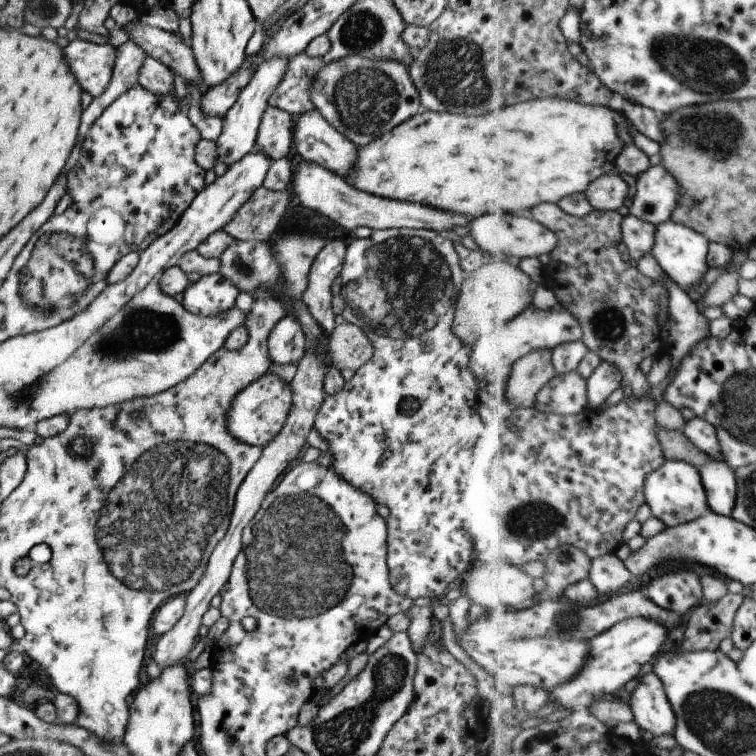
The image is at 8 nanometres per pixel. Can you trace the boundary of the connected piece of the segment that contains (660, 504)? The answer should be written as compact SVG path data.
M668 459L667 464L658 472L650 474L646 484L646 497L653 515L672 528L701 519L711 509L701 470L685 461Z

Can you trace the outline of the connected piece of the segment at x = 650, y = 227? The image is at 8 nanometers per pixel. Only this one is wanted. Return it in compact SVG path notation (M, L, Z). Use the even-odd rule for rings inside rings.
M628 215L625 220L624 242L629 248L629 257L638 263L646 254L652 254L656 246L658 224L646 222L635 215Z

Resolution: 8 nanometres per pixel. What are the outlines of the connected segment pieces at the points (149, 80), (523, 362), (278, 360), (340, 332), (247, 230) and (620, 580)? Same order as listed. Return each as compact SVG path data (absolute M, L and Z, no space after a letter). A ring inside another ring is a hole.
M148 56L146 60L142 62L138 83L143 88L146 88L148 92L152 92L152 94L158 94L158 96L170 94L172 97L175 94L172 73L168 66Z
M536 350L512 365L513 372L506 387L507 399L503 404L514 408L534 408L538 396L556 376L553 350Z
M292 314L286 315L272 328L266 344L272 363L282 366L298 363L305 354L305 335L300 322Z
M354 324L336 325L328 339L330 363L340 372L345 369L359 370L372 356L374 346L370 338Z
M260 186L254 195L236 212L234 220L225 230L238 240L258 240L270 242L271 236L279 228L290 197L287 190L273 192Z
M610 553L593 560L589 580L602 594L618 594L635 577L617 553Z

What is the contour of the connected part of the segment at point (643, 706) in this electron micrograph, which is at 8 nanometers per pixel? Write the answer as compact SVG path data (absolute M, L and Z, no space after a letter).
M653 671L639 680L639 686L631 694L629 704L635 715L635 723L639 727L656 737L675 735L678 727L678 718L668 697L664 682L656 672Z

